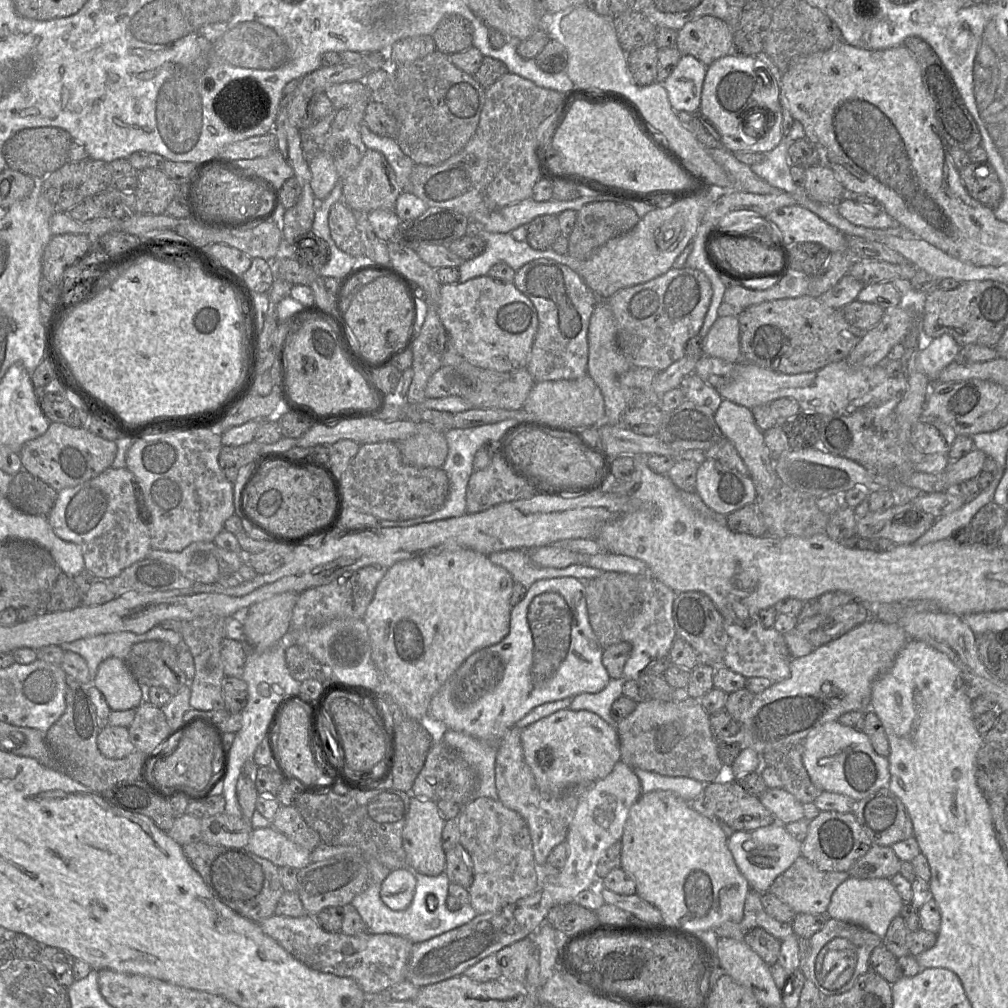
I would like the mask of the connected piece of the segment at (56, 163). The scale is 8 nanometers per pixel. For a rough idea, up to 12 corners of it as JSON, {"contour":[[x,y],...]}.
{"contour":[[20,129],[7,168],[41,180],[69,162],[71,135]]}

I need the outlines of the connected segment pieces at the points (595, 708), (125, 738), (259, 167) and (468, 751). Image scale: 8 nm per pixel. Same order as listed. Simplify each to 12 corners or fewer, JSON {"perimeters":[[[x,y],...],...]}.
{"perimeters":[[[611,678],[598,693],[574,696],[568,708],[592,711],[616,729],[613,702],[623,679]],[[103,725],[97,746],[107,758],[136,750],[129,730]],[[278,150],[234,160],[236,167],[268,179],[279,190],[294,176]],[[446,730],[478,776],[473,798],[498,799],[495,763],[500,741]]]}

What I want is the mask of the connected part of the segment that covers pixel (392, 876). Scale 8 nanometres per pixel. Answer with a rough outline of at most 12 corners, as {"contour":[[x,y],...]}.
{"contour":[[393,870],[381,885],[380,897],[389,909],[411,904],[415,873]]}

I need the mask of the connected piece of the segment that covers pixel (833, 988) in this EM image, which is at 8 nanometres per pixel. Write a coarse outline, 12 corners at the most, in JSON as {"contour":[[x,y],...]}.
{"contour":[[828,917],[800,969],[822,996],[870,969],[882,938]]}

